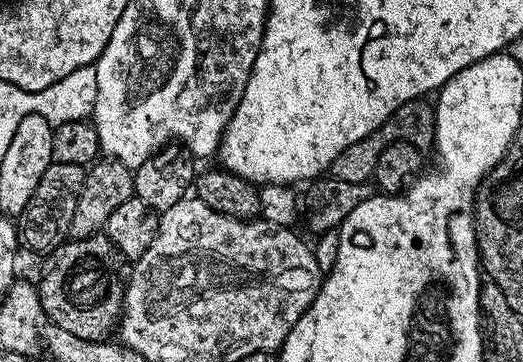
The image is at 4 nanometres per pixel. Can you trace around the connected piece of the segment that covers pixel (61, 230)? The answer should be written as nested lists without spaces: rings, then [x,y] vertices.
[[[52,162],[39,177],[31,201],[19,216],[19,243],[24,250],[34,253],[48,253],[70,238],[71,217],[75,217],[75,205],[79,205],[79,193],[85,184],[86,168],[79,164]]]

